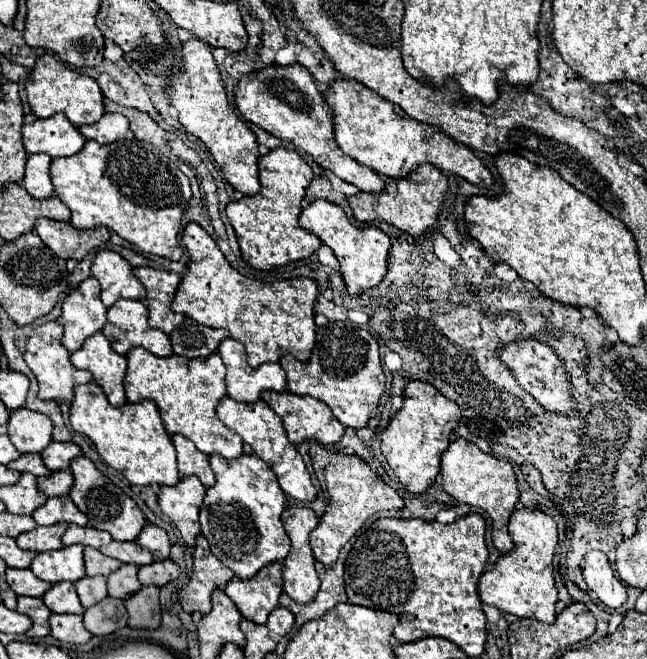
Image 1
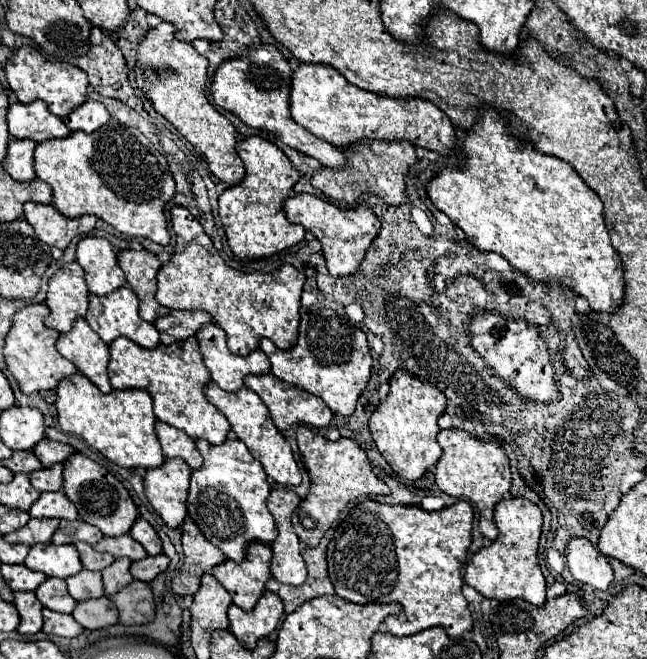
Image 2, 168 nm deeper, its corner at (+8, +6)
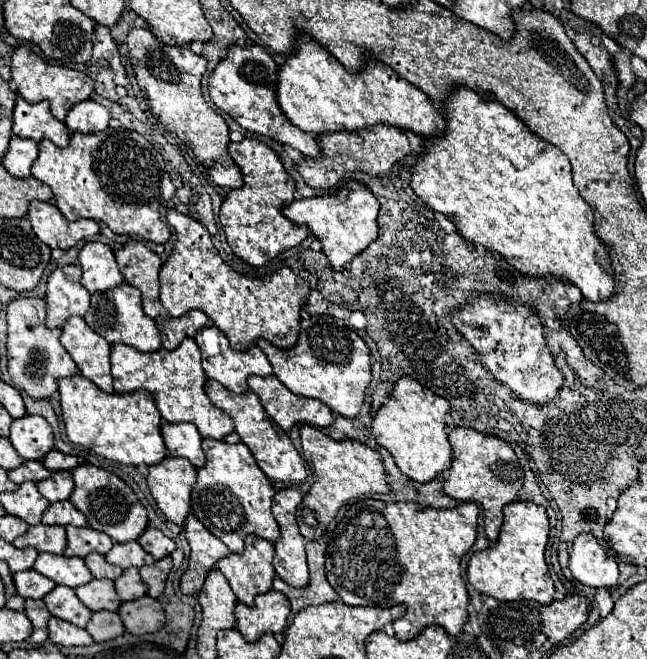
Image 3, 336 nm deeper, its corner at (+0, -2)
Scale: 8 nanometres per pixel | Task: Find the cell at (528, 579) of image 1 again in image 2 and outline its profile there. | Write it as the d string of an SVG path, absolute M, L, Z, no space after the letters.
M506 498L496 504L494 518L496 518L496 526L500 530L500 536L488 548L482 548L472 556L472 560L464 568L464 582L468 586L472 586L474 590L478 590L486 598L494 598L494 600L520 598L520 600L526 600L526 602L534 604L536 608L540 608L546 602L546 580L544 580L544 574L538 566L538 542L540 542L540 532L542 532L540 508L534 502L530 502L528 498Z

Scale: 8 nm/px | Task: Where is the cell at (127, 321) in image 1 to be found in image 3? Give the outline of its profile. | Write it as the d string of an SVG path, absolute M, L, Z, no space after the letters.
M122 282L120 286L110 288L106 292L92 294L92 304L90 304L88 312L84 314L84 320L96 334L104 336L110 344L122 342L122 344L130 344L142 352L158 350L162 346L160 332L158 332L154 320L150 316L146 316L142 310L142 296L128 282Z

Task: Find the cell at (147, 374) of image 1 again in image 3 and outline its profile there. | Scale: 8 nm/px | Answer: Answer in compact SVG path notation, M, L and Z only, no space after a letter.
M186 338L182 346L176 350L158 348L154 352L140 352L126 344L110 346L110 364L114 378L114 392L132 392L132 390L148 390L156 406L166 422L192 422L204 438L222 440L226 434L234 430L232 418L216 408L204 392L206 374L200 364L200 350L192 338Z

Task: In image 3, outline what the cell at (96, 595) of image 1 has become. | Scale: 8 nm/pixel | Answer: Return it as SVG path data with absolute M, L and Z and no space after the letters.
M92 580L88 584L82 584L76 588L76 594L80 602L84 602L86 608L90 608L92 612L98 612L98 610L116 612L122 604L122 600L114 590L114 582L110 580Z

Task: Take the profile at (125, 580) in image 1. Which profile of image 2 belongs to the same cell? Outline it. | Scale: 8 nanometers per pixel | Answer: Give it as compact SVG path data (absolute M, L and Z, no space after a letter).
M116 558L106 570L102 570L104 576L104 594L110 598L118 590L122 590L126 584L130 584L134 578L130 574L130 560L128 558Z

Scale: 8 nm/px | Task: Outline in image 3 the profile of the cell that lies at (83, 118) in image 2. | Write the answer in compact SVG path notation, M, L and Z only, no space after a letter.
M84 100L72 106L64 124L72 132L78 130L84 134L92 134L92 132L104 130L108 126L108 120L110 120L110 112L102 104L94 100Z

